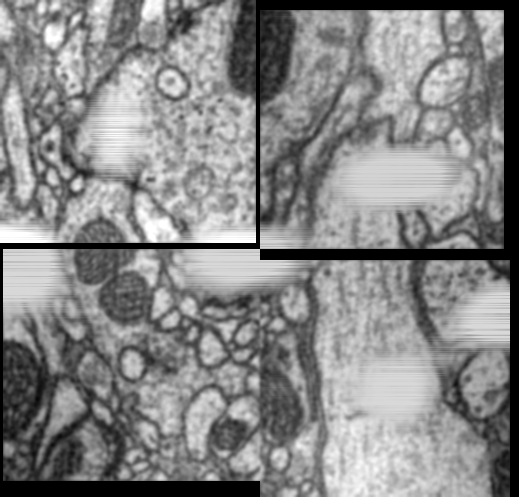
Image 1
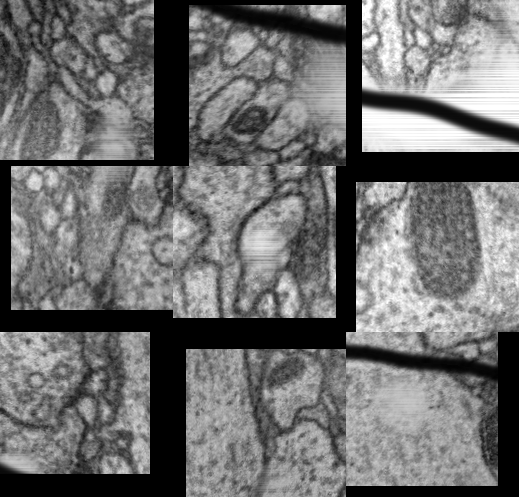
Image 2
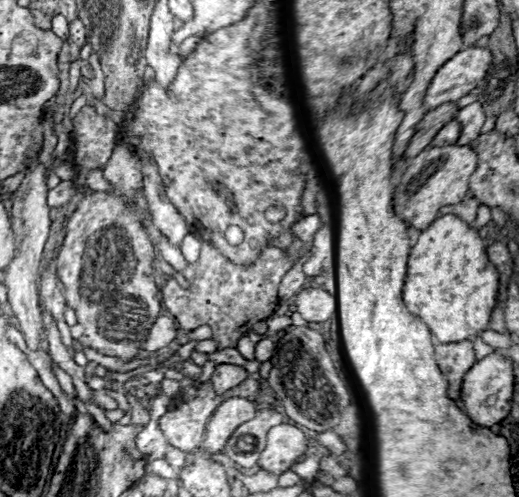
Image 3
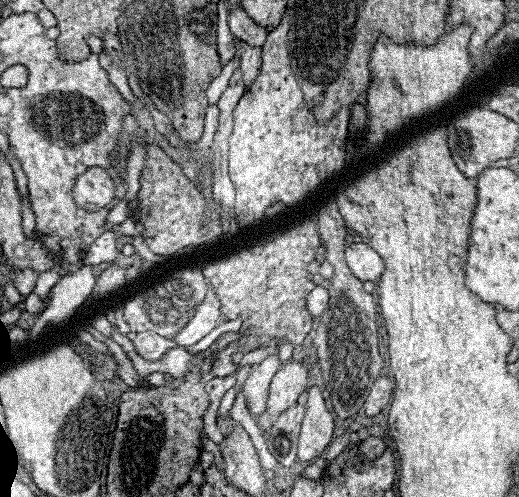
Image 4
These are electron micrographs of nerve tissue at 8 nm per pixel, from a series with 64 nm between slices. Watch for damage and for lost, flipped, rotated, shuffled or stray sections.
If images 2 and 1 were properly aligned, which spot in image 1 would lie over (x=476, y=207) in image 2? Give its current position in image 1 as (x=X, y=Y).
(x=295, y=21)

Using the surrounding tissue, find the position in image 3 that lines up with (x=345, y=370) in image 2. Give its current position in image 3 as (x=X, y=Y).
(x=500, y=159)

